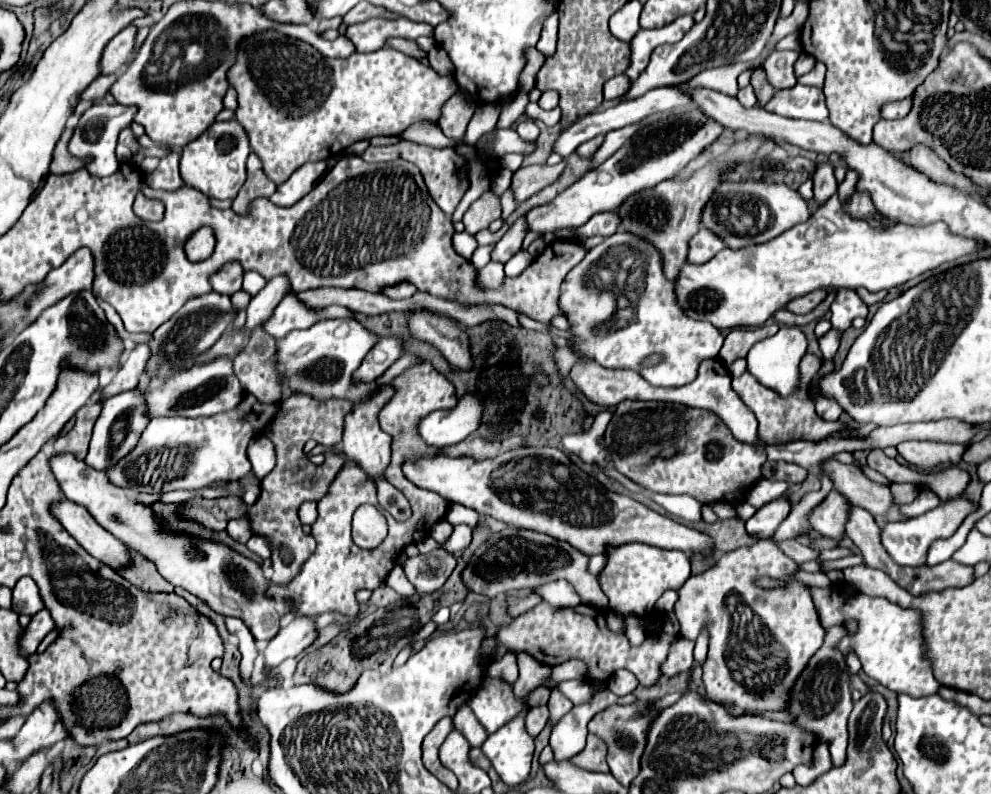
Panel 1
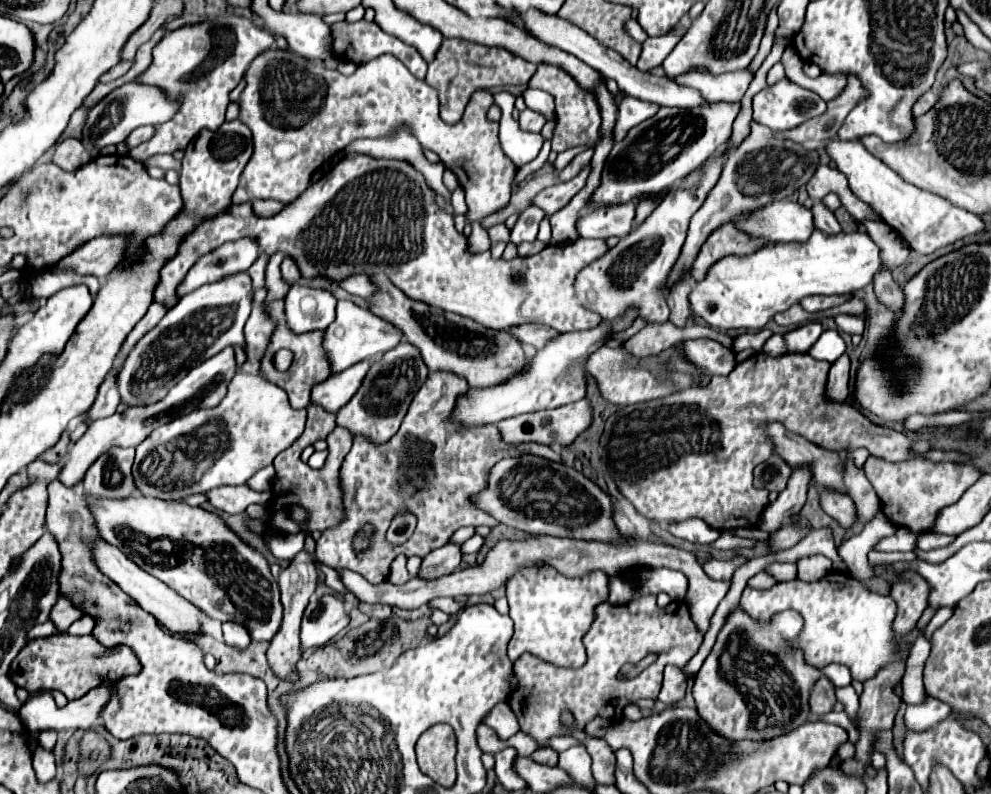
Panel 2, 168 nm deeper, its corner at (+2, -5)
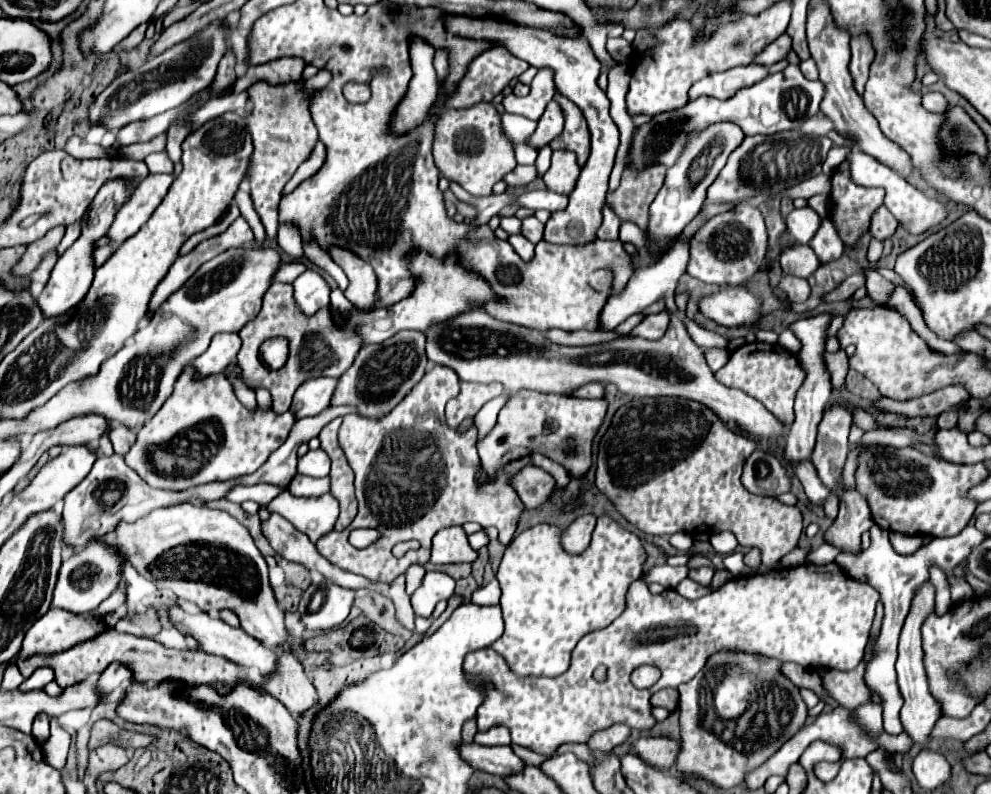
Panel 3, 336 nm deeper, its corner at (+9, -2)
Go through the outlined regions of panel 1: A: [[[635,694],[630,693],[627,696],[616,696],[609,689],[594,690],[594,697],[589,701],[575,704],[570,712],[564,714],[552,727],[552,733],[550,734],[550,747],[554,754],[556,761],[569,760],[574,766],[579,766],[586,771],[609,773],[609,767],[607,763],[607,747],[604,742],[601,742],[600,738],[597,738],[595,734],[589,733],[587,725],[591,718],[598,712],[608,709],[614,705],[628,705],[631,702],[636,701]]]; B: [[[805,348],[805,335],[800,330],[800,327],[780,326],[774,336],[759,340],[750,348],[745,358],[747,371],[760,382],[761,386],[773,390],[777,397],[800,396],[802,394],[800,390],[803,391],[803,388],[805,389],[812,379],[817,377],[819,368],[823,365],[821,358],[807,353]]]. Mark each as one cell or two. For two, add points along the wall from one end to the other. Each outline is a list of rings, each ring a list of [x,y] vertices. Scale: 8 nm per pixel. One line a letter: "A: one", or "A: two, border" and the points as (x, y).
A: two, border (589, 733), (583, 748), (568, 759)
B: two, border (806, 352), (799, 362), (802, 388)

